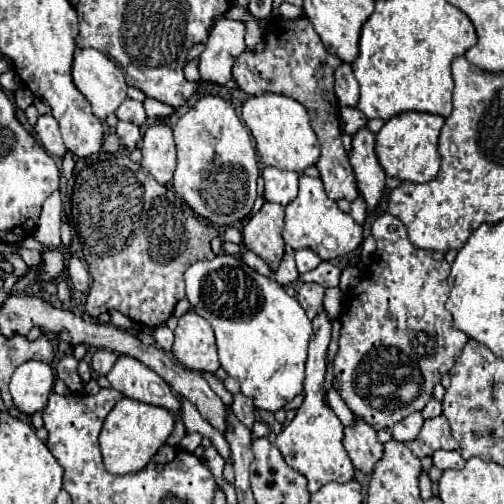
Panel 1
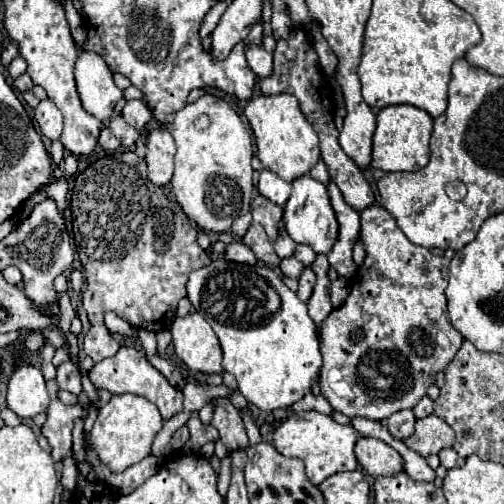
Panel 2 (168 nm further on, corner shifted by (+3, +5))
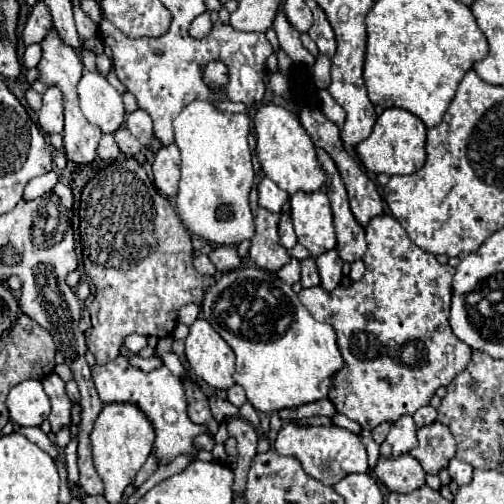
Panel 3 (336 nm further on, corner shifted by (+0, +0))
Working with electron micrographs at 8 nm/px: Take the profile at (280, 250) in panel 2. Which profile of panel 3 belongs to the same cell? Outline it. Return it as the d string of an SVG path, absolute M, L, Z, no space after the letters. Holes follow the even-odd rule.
M281 213L279 239L281 239L281 245L283 245L285 249L291 249L291 247L297 243L297 235L295 235L295 231L293 231L293 223L291 223L289 213Z

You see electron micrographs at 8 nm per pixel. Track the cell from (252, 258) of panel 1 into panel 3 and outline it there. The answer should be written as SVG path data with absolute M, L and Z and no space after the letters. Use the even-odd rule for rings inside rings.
M217 247L209 253L209 259L219 271L233 271L241 267L241 259L235 247Z

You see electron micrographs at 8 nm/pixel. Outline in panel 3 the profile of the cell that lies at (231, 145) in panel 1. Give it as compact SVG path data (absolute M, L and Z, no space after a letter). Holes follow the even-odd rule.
M191 101L175 119L175 143L181 151L177 215L185 227L215 245L239 245L255 235L249 191L255 181L247 143L249 115L225 113L209 101Z

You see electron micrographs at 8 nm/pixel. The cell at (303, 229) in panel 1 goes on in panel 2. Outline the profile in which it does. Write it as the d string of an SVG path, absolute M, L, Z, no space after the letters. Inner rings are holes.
M304 174L292 182L292 194L284 206L284 228L296 244L308 244L316 254L328 254L338 240L338 220L330 204L328 186Z

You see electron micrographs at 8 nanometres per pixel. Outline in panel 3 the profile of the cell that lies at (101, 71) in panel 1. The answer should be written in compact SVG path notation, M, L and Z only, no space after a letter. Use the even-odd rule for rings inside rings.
M83 71L79 81L79 101L87 121L97 125L103 133L115 133L125 121L121 93L99 73Z

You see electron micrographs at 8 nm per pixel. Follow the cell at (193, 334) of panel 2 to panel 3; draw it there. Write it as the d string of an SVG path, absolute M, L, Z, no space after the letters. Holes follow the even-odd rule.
M203 317L191 325L191 333L185 339L185 353L191 373L211 389L227 391L235 385L235 353Z

